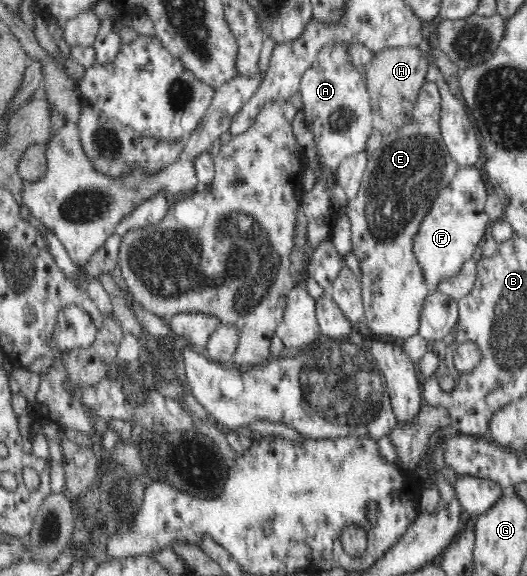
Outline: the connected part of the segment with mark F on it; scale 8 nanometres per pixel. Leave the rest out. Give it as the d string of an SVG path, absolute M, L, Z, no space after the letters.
M458 166L455 177L435 198L414 237L415 260L423 270L426 283L436 290L437 283L451 280L479 250L485 232L492 224L485 206L487 188L475 166Z

